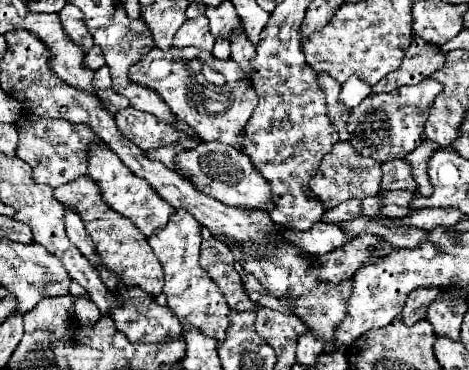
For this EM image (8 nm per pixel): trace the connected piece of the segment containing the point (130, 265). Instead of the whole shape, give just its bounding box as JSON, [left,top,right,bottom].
[53,176,163,296]

